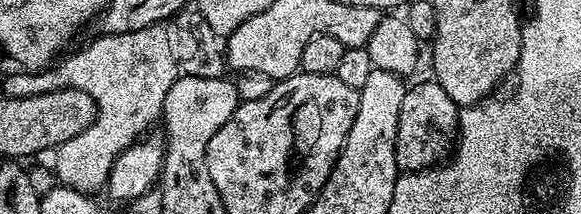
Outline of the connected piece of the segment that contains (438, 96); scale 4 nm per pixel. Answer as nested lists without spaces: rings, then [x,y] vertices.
[[[433,81],[407,86],[400,105],[400,121],[396,129],[396,161],[399,172],[425,171],[441,164],[451,154],[458,134],[458,104]]]

